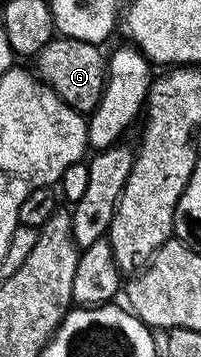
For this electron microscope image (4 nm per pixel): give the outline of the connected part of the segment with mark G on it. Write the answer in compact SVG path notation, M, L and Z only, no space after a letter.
M58 36L36 55L34 70L40 81L51 87L64 103L87 116L97 107L107 82L107 55L101 50L103 49L93 42Z

